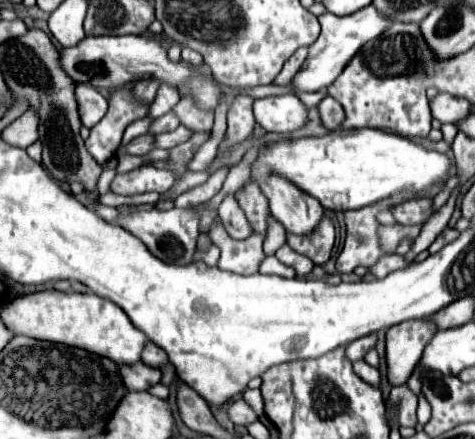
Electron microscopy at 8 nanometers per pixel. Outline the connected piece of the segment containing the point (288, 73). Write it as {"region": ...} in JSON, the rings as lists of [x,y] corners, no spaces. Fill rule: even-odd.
{"region":[[[301,47],[299,51],[295,51],[295,53],[293,53],[293,57],[289,57],[289,59],[285,61],[285,65],[283,65],[281,73],[275,77],[275,81],[273,81],[273,83],[275,83],[275,85],[289,85],[289,83],[293,81],[295,73],[301,69],[301,65],[303,65],[305,57],[307,57],[307,49],[305,49],[305,47]]]}

